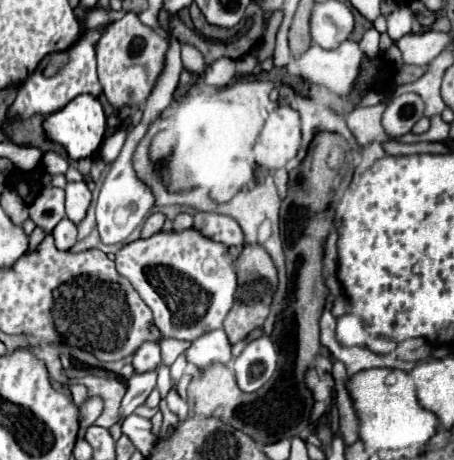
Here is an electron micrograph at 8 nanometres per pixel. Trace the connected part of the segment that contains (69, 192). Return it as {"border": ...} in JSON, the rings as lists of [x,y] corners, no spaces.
{"border":[[[84,181],[66,185],[66,215],[76,225],[86,217],[86,211],[92,203],[92,191]]]}

